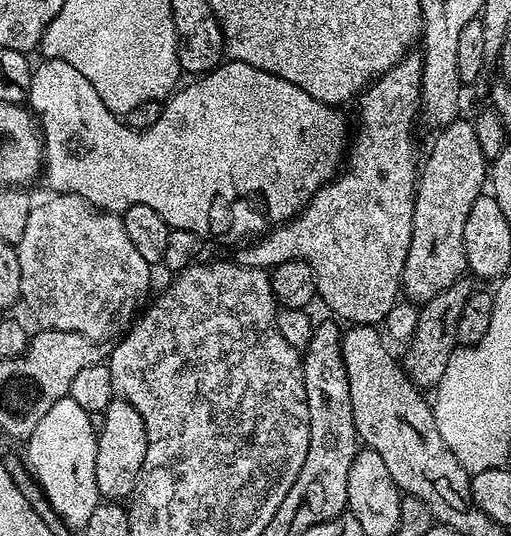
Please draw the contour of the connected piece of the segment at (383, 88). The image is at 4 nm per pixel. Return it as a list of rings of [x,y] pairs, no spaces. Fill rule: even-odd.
[[[410,53],[404,59],[399,60],[387,73],[374,79],[368,87],[360,92],[357,103],[357,136],[352,136],[351,146],[347,151],[347,166],[330,183],[320,187],[311,197],[311,201],[301,210],[300,215],[293,216],[286,223],[280,223],[272,231],[266,231],[256,241],[242,246],[241,252],[235,255],[235,262],[244,267],[259,267],[272,269],[283,265],[288,259],[302,259],[311,265],[311,273],[315,273],[315,285],[320,302],[325,302],[335,314],[338,320],[346,319],[349,325],[381,325],[391,313],[391,309],[397,306],[399,296],[402,294],[401,278],[403,277],[403,265],[407,261],[407,249],[411,249],[411,225],[413,224],[413,198],[417,195],[417,177],[419,174],[419,155],[417,159],[417,147],[413,144],[413,126],[418,126],[419,112],[421,110],[421,74],[423,65],[421,56]]]

